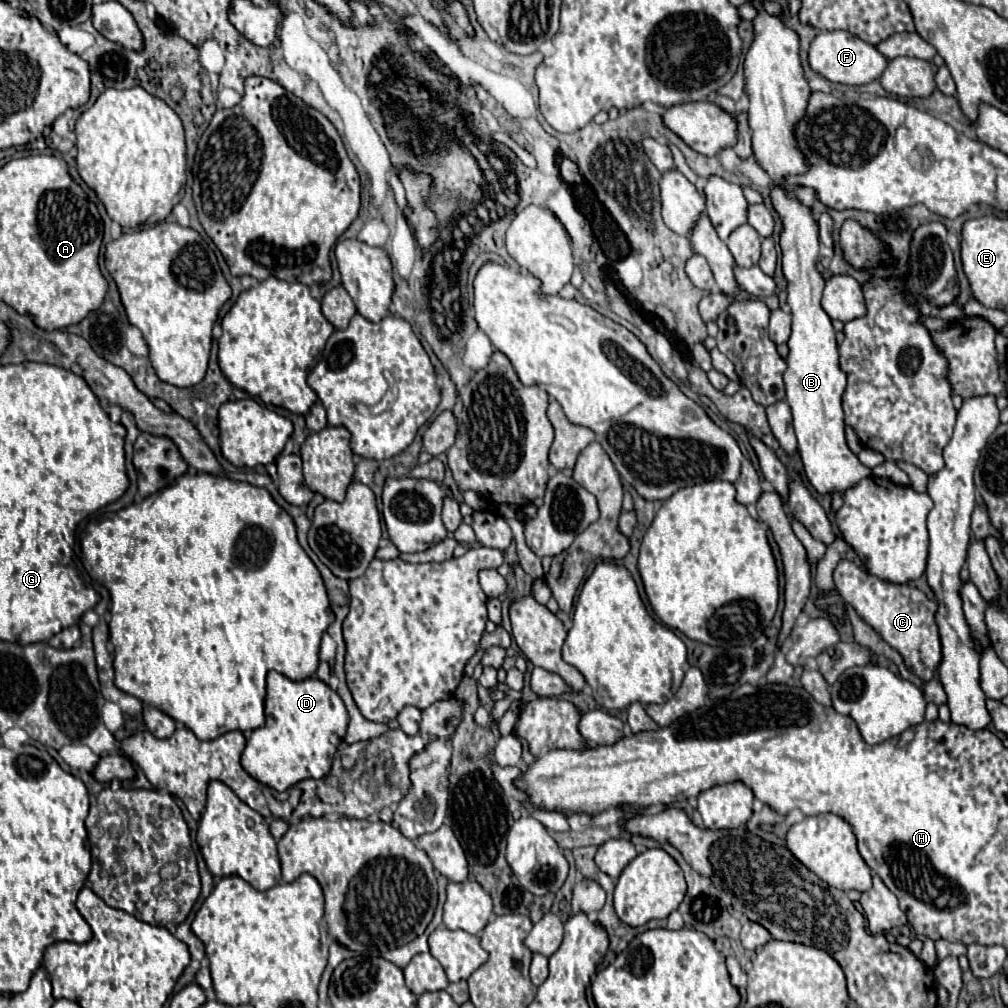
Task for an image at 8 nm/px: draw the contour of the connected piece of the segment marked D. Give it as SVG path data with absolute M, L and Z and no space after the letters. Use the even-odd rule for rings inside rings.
M271 670L267 674L265 718L265 726L253 730L241 754L243 768L255 780L283 792L305 778L323 778L331 770L337 740L341 742L345 736L349 718L343 700L325 682L319 678L295 682ZM337 734L339 738L335 740Z

